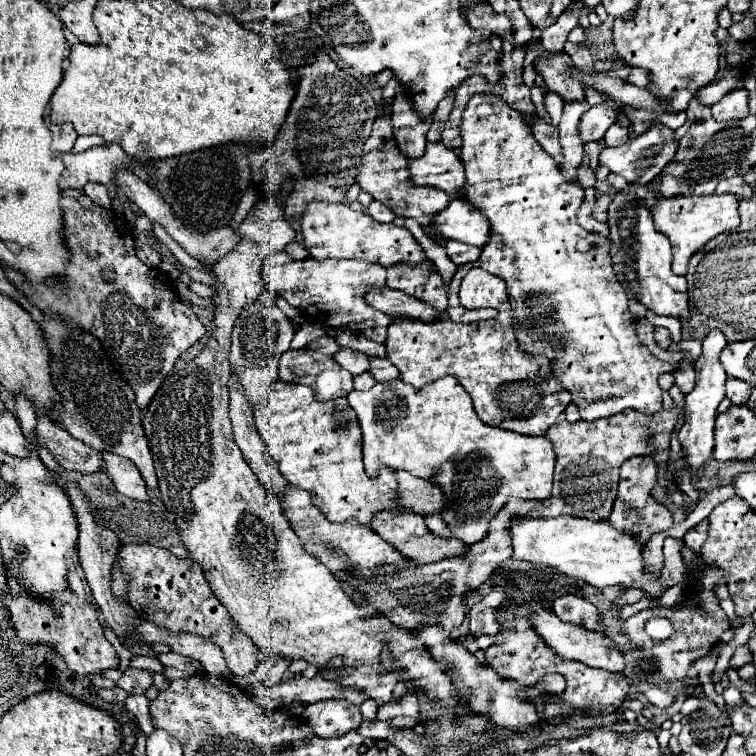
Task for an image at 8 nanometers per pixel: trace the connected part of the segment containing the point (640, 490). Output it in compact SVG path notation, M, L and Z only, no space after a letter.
M633 457L629 461L625 461L621 465L621 479L619 479L619 495L615 499L615 507L613 507L613 513L609 517L609 523L613 523L613 527L617 529L631 529L631 531L637 531L639 539L645 543L651 537L653 533L657 531L663 531L667 527L673 525L673 517L669 513L669 509L661 503L657 503L653 497L651 497L651 487L655 485L657 481L657 465L653 461L653 457Z

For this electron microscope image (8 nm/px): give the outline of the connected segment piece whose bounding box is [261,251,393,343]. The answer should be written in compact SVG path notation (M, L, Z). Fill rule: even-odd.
M279 251L265 257L261 275L265 281L265 289L283 297L291 307L305 311L307 317L325 321L325 325L355 329L371 341L385 343L387 327L393 323L389 315L373 309L365 301L365 293L371 287L385 287L385 267L377 267L377 263L365 261L347 261L347 259L305 259L293 261L287 253Z

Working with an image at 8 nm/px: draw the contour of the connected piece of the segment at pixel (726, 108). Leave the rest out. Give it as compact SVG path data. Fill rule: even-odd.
M739 89L739 91L731 91L729 95L725 95L721 99L721 103L715 103L711 107L713 111L713 119L715 121L739 121L743 117L749 115L747 109L747 91Z

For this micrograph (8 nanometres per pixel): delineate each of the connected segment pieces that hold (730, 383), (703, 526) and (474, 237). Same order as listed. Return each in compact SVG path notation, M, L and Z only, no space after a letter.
M733 377L727 379L727 393L725 393L725 395L733 401L733 405L741 405L741 403L745 403L745 401L749 399L749 393L751 393L749 383L745 383L745 381L737 381L737 379L733 379Z
M701 521L699 525L695 525L693 529L689 529L683 537L683 543L691 549L691 551L699 551L701 545L705 543L705 535L707 535L707 521Z
M453 199L447 209L437 213L435 227L445 239L455 239L477 247L485 247L491 235L489 219L465 199Z

